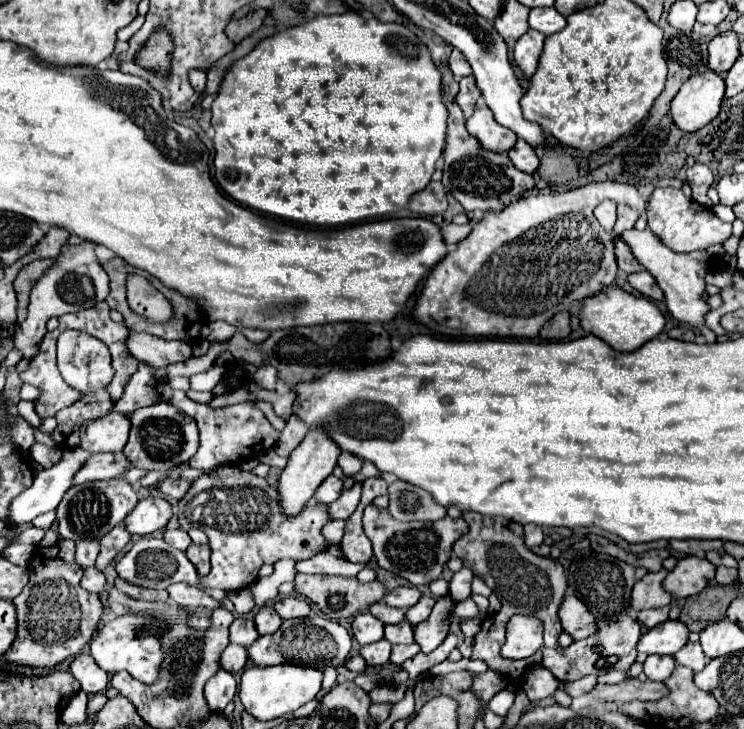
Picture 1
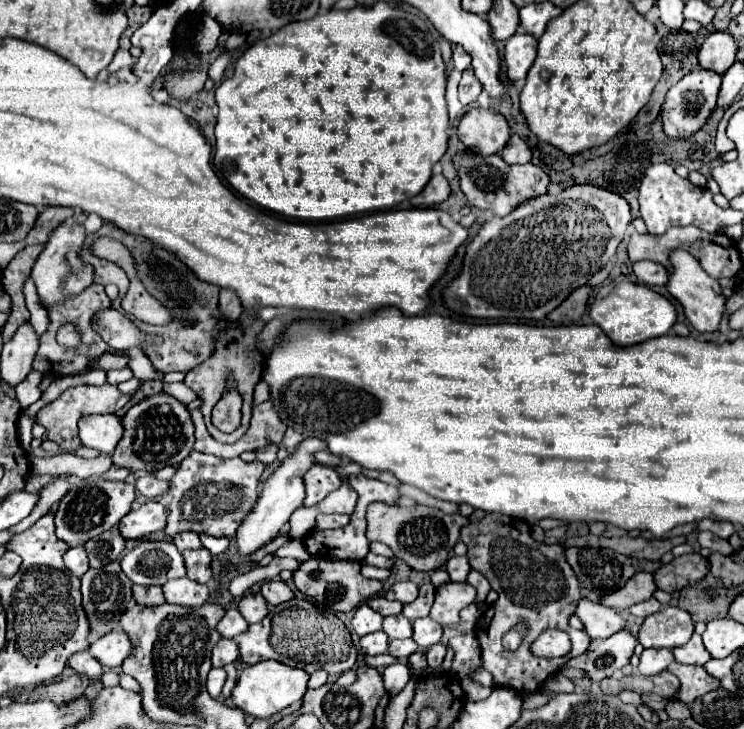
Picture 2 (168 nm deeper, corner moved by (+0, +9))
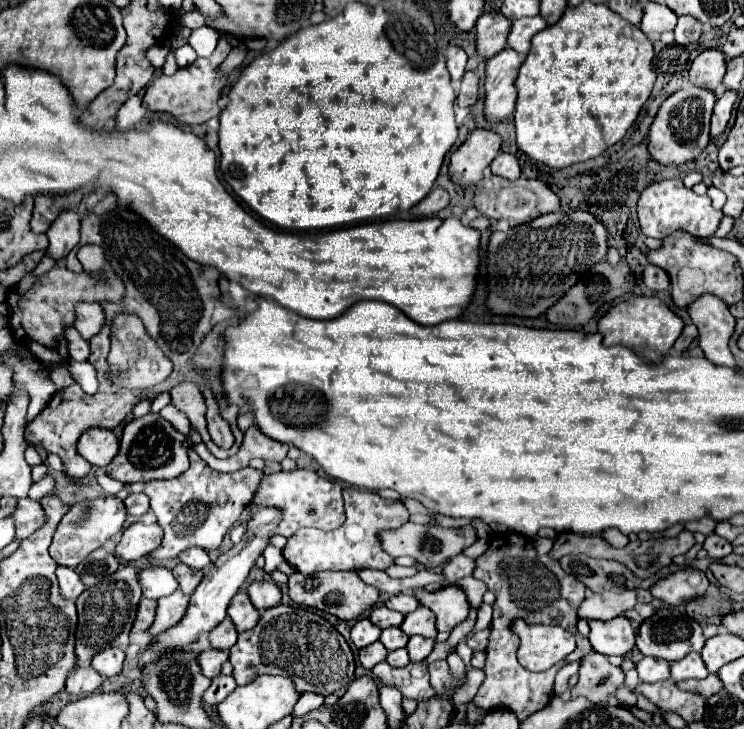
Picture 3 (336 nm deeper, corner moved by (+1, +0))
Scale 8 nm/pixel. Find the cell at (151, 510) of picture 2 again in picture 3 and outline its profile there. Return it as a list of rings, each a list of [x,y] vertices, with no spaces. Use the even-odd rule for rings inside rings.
[[[131,524],[123,530],[123,536],[115,548],[115,556],[121,562],[135,562],[149,552],[153,552],[163,540],[163,530],[159,524]]]

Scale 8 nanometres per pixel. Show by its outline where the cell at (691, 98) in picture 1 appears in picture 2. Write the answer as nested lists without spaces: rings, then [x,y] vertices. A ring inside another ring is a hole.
[[[706,69],[692,71],[682,81],[678,81],[668,91],[666,101],[662,105],[662,111],[660,111],[660,117],[662,117],[662,123],[664,123],[664,133],[668,137],[674,137],[674,139],[694,135],[706,123],[712,109],[716,107],[716,97],[718,97],[718,91],[720,91],[720,83],[722,83],[722,77],[718,73],[706,71]]]

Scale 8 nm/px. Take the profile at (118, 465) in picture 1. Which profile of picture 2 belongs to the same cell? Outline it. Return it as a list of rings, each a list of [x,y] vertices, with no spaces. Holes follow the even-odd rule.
[[[58,475],[58,477],[54,477],[54,481],[48,483],[48,485],[40,491],[40,501],[36,503],[34,511],[32,511],[24,521],[20,521],[18,525],[14,525],[10,531],[12,531],[12,533],[22,533],[22,531],[28,529],[34,521],[38,521],[40,517],[44,517],[46,511],[50,511],[52,505],[58,503],[58,501],[66,495],[66,485],[68,485],[68,475]]]

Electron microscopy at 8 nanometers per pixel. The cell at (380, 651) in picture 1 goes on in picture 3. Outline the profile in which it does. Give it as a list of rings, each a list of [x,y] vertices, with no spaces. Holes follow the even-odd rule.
[[[381,642],[369,644],[367,648],[361,648],[361,650],[359,650],[359,660],[361,660],[361,664],[363,664],[367,670],[371,670],[375,664],[383,662],[385,656],[387,656],[387,648],[385,648]]]

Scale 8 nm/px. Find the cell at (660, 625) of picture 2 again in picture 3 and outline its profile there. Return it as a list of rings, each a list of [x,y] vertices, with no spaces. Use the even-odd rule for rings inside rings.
[[[661,608],[651,618],[647,618],[639,630],[637,630],[637,648],[643,656],[663,658],[667,662],[675,662],[685,658],[689,652],[701,652],[705,644],[705,636],[701,632],[701,626],[689,618],[679,608]]]

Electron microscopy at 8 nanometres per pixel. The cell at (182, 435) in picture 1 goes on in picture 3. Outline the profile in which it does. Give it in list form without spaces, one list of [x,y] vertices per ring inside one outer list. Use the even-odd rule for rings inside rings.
[[[147,414],[143,418],[131,420],[123,428],[119,454],[107,466],[107,474],[123,484],[133,484],[147,480],[171,480],[183,474],[187,468],[187,438],[181,432],[177,432],[167,420],[161,420],[161,416]]]

